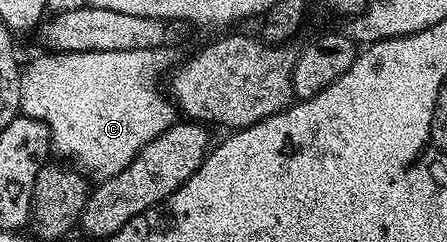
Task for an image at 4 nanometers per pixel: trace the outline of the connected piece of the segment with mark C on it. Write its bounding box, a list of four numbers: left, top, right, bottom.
[19,49,177,182]

